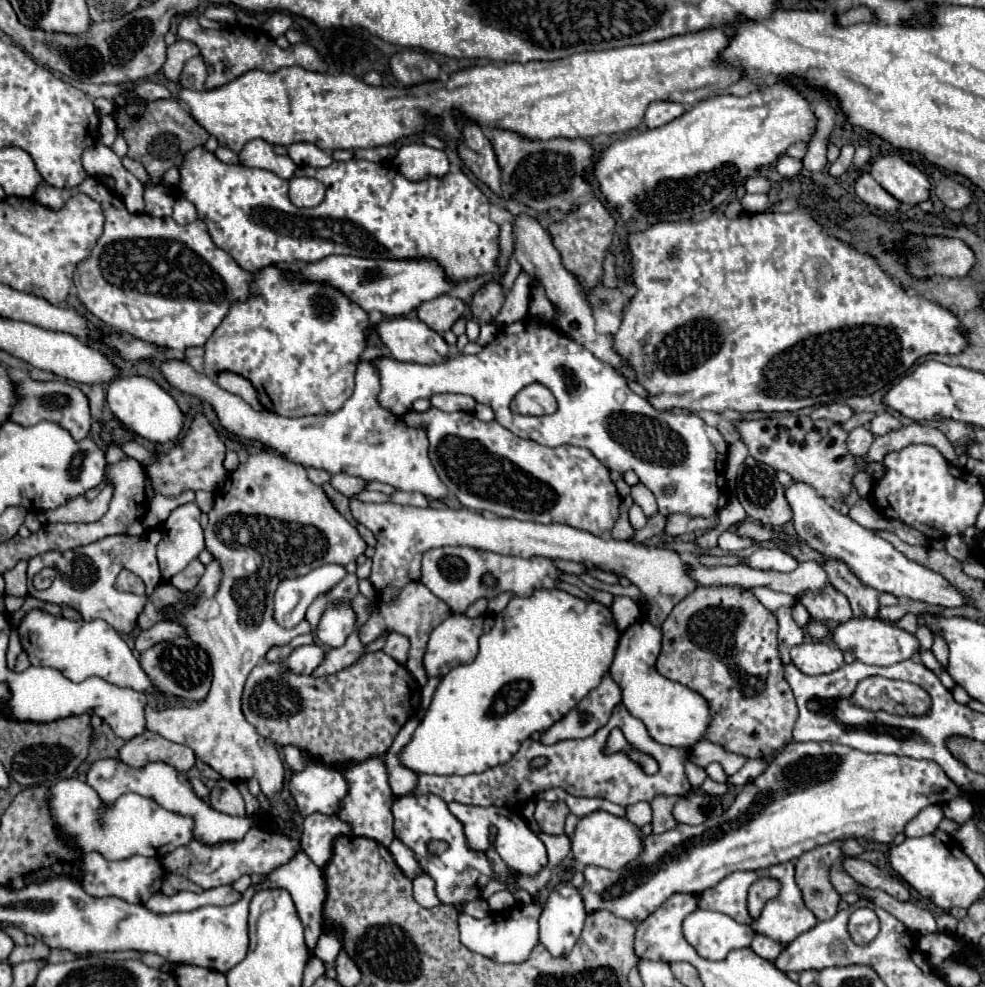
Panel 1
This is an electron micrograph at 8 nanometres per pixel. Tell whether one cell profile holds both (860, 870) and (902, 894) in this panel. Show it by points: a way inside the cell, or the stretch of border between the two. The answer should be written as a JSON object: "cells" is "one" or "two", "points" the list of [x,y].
{"cells":"one","points":[[899,887]]}

